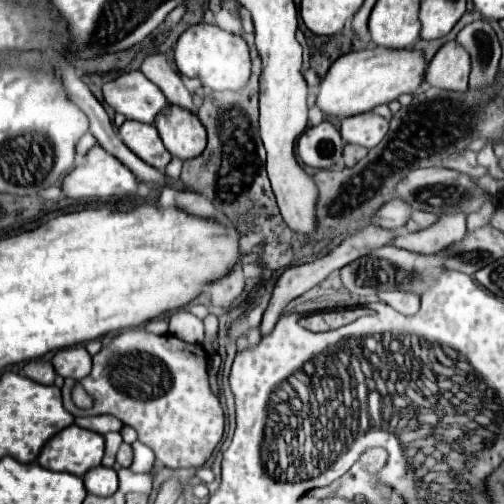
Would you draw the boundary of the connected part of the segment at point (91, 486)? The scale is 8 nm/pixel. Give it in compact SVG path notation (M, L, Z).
M97 466L97 468L91 468L83 476L83 482L85 482L85 488L89 494L111 496L117 490L117 472L113 468Z

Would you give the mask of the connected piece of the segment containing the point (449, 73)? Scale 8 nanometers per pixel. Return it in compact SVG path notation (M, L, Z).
M447 42L429 62L425 82L441 90L467 92L469 68L469 54L457 42Z

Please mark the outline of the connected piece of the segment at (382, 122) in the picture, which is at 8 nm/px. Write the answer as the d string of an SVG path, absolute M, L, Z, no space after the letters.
M373 112L349 116L341 124L341 138L345 144L357 144L363 148L377 146L389 130L389 122Z

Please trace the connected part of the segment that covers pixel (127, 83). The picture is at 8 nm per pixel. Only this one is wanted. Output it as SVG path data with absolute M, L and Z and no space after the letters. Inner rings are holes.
M127 72L117 80L111 80L103 86L103 96L115 112L121 112L127 120L137 120L153 124L155 116L163 112L169 102L165 94L143 72Z

